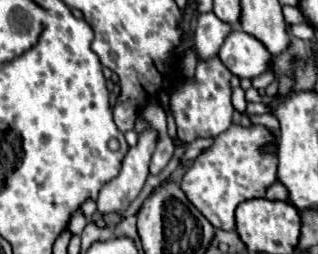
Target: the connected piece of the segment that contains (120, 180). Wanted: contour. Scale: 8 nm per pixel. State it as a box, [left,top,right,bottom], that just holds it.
[97,126,159,212]

